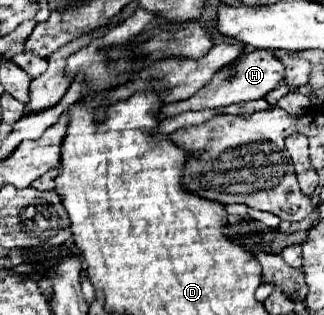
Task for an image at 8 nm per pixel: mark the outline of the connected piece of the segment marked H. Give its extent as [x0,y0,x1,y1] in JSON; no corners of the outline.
[161,49,285,117]

